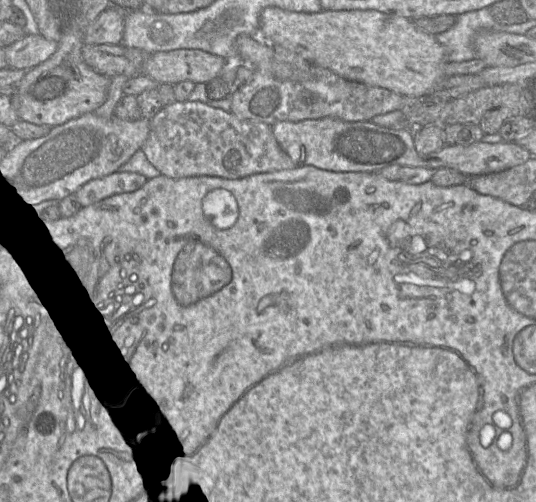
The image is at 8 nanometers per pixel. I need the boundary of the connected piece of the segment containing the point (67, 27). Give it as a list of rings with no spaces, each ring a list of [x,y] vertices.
[[[74,19],[65,21],[58,48],[46,61],[27,70],[16,85],[22,121],[50,127],[64,124],[83,114],[94,112],[106,100],[111,78],[96,72],[82,57],[82,31]]]

